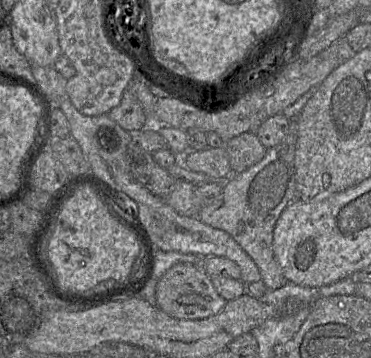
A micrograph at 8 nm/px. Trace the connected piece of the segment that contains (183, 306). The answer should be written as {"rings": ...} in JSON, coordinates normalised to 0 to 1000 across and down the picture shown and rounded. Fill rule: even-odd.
{"rings":[[[480,735],[450,754],[423,791],[418,849],[461,885],[534,894],[590,874],[612,841],[577,804],[566,771],[539,737]]]}

